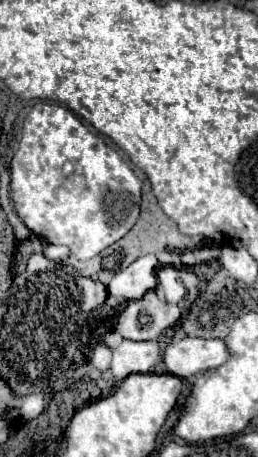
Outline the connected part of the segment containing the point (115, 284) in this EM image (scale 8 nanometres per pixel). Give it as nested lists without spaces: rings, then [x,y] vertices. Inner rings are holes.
[[[144,255],[136,259],[130,267],[116,273],[108,285],[108,293],[118,299],[140,299],[146,291],[158,285],[156,269],[158,259],[154,255]]]

